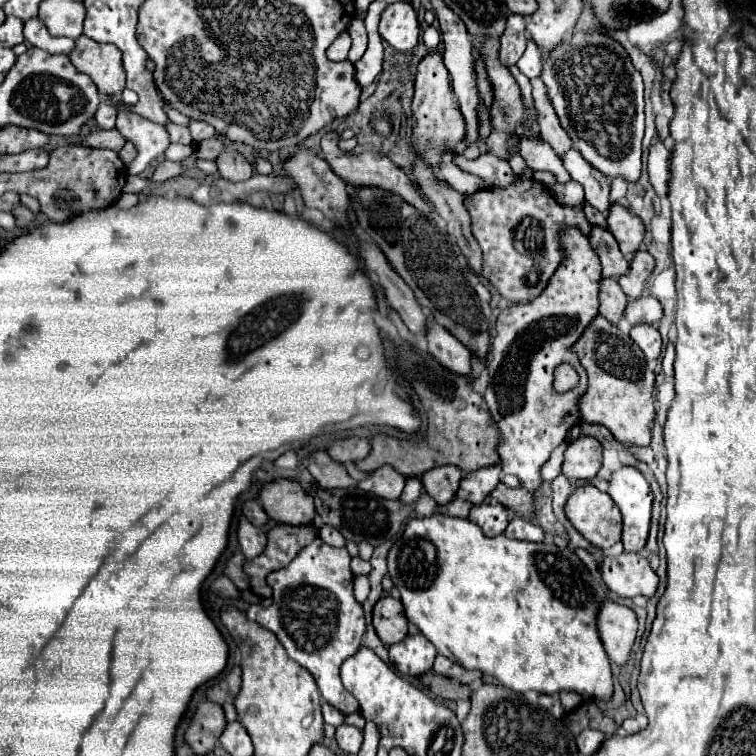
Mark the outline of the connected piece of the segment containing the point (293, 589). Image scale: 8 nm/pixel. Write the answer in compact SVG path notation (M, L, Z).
M316 537L288 567L268 575L268 585L274 591L272 605L248 607L246 611L250 621L256 621L278 637L290 659L312 673L320 695L342 713L358 711L358 701L346 691L338 671L344 659L358 651L366 631L362 605L352 595L352 577L348 551L344 547L330 547Z

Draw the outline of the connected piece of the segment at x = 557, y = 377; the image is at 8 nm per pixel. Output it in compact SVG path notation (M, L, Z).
M562 363L562 365L556 367L556 371L554 371L554 389L558 393L564 393L564 391L572 389L576 383L578 383L578 375L570 365Z

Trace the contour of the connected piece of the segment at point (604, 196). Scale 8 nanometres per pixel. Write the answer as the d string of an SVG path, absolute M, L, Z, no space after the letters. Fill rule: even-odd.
M570 149L568 153L564 153L562 155L562 163L564 163L566 171L570 173L570 177L584 187L584 191L586 191L586 203L590 203L598 211L606 213L608 207L610 207L610 197L608 197L610 183L608 183L606 175L602 175L598 169L594 169L580 155L578 149Z

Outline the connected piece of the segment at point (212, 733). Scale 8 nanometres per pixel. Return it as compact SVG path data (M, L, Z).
M202 701L198 703L188 723L184 739L196 755L204 755L216 747L220 731L224 731L224 725L226 725L226 719L224 719L222 707L212 701Z

